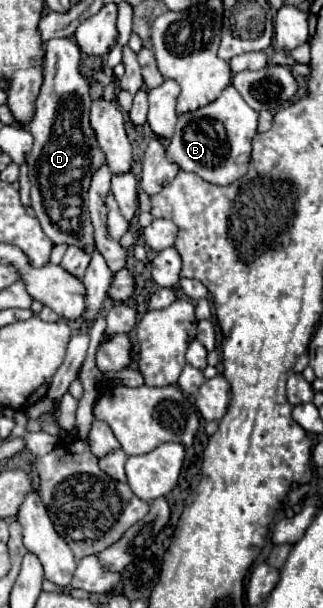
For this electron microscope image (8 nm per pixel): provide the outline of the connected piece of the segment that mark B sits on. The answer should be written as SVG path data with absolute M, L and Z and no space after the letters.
M228 85L216 101L212 101L196 111L178 115L176 133L170 139L168 151L172 153L172 161L176 161L182 171L196 173L198 177L202 177L204 181L214 183L214 185L230 185L236 179L244 177L248 171L248 163L252 159L250 157L250 149L252 149L250 143L252 143L252 137L256 135L256 131L258 131L258 113L242 99L242 95L232 85Z

